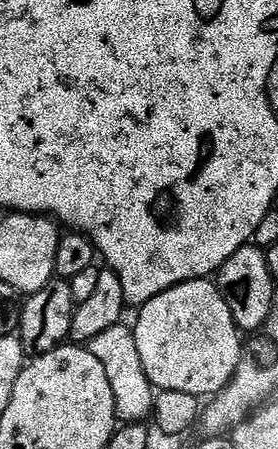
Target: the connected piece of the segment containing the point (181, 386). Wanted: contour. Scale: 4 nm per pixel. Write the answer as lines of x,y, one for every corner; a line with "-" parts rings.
198,278
177,284
138,307
137,314
139,319
133,322
133,329
138,355
141,356
145,376
156,391
189,392
194,398
203,400
222,392
241,369
245,338
214,281

